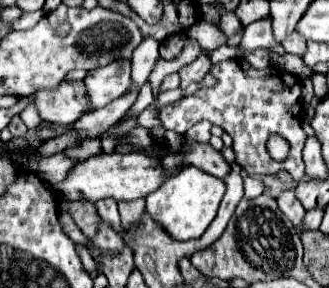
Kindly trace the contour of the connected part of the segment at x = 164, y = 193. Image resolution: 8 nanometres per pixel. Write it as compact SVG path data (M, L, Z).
M186 165L178 173L170 175L156 191L152 191L146 197L146 209L174 239L178 241L198 239L216 217L224 193L226 187L222 179L204 173L194 165Z

